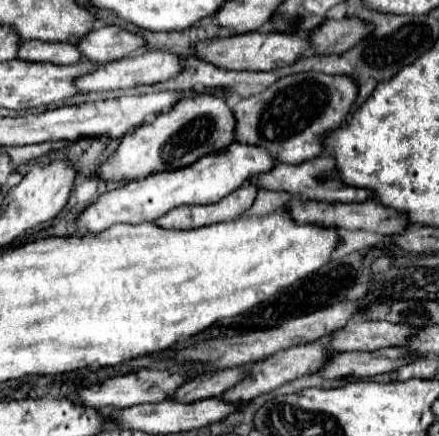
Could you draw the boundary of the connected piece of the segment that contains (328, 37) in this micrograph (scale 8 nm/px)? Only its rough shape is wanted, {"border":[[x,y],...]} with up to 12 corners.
{"border":[[359,18],[323,22],[311,32],[317,54],[341,54],[371,30]]}

